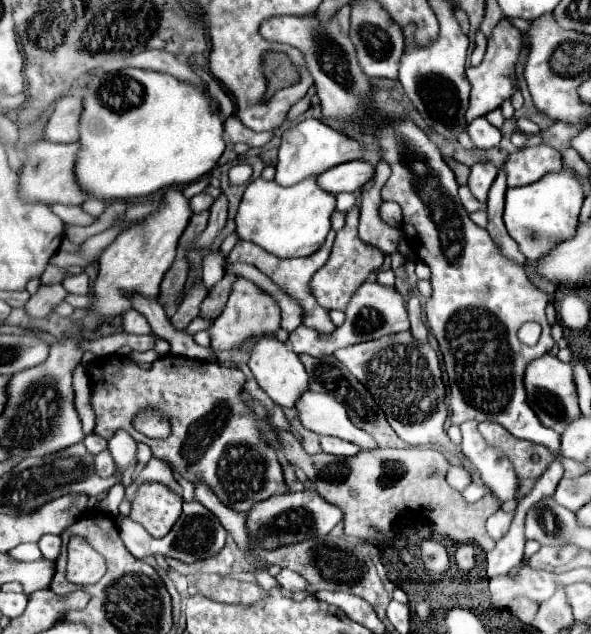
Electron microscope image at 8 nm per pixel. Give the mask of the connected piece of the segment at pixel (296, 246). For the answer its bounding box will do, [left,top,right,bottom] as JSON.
[235,178,335,258]

